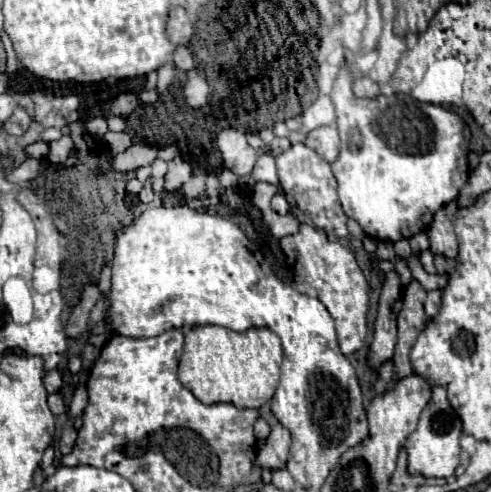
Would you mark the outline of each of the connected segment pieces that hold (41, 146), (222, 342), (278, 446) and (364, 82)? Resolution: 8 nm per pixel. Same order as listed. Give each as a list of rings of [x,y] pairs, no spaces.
[[[38,141],[26,147],[25,152],[28,157],[37,160],[44,160],[49,153],[48,143],[44,141]]]
[[[204,325],[204,327],[194,327],[184,339],[184,353],[178,365],[178,379],[206,405],[232,403],[238,409],[248,409],[248,407],[258,409],[272,399],[278,387],[280,361],[282,361],[280,337],[270,329],[248,329],[248,333],[236,333],[224,327]]]
[[[280,423],[272,427],[272,433],[266,439],[266,445],[258,449],[256,461],[262,469],[284,469],[290,457],[290,433]]]
[[[368,77],[356,79],[354,85],[352,85],[352,91],[354,91],[356,97],[378,97],[380,95],[378,85],[372,79],[368,79]]]

